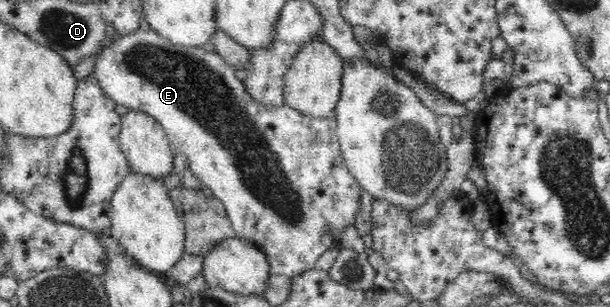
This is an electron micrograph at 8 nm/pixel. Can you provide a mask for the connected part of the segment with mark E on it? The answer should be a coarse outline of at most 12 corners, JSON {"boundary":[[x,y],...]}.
{"boundary":[[147,29],[93,72],[296,278],[362,212],[337,119]]}

